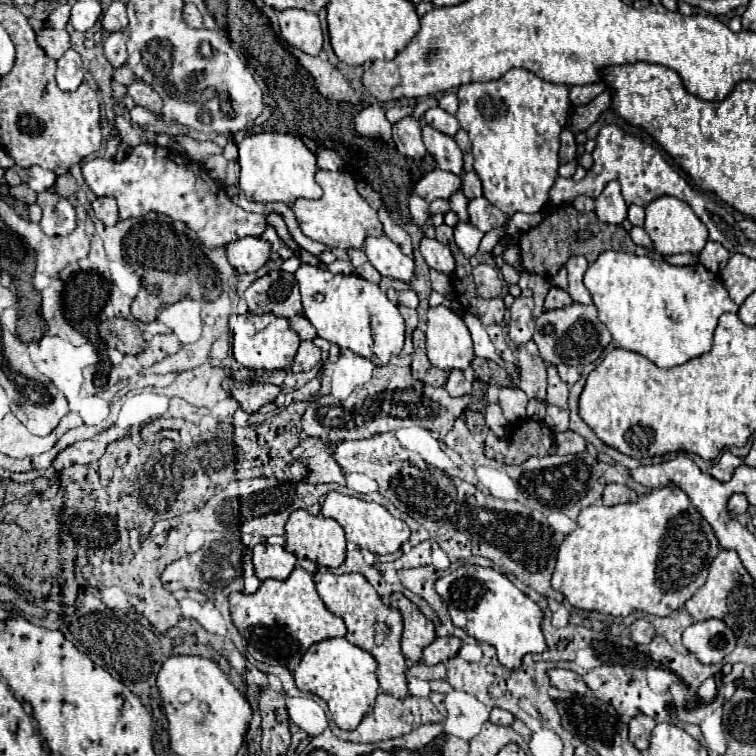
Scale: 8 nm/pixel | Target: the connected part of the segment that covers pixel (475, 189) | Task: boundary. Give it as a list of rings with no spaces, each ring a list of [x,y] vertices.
[[[475,171],[463,173],[461,179],[463,179],[461,191],[465,193],[467,199],[475,199],[475,197],[481,197],[481,195],[483,195],[483,191],[481,191],[481,181],[479,181],[479,177],[477,177]]]

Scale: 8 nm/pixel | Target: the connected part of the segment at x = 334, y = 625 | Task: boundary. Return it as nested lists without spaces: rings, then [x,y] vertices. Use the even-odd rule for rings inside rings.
[[[297,567],[285,581],[265,579],[261,587],[253,593],[231,593],[231,617],[233,625],[247,639],[247,651],[261,663],[287,665],[293,671],[305,651],[323,639],[345,637],[347,627],[341,617],[329,613],[315,591],[313,577],[305,569]]]

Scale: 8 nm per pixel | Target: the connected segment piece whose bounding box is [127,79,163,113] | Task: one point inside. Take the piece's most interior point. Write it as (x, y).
(143, 94)

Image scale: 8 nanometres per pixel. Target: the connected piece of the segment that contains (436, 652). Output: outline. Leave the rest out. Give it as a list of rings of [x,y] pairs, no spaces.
[[[437,637],[425,651],[423,651],[423,661],[427,665],[437,665],[437,663],[445,663],[451,657],[457,655],[461,647],[461,639],[457,637]]]

